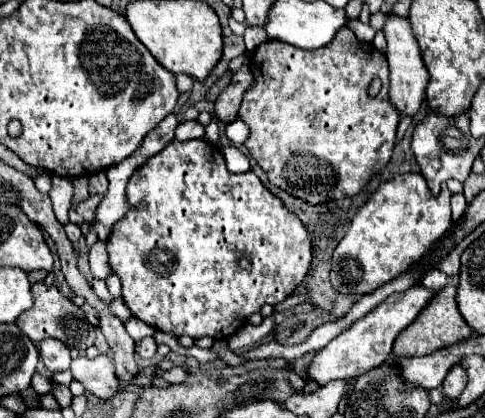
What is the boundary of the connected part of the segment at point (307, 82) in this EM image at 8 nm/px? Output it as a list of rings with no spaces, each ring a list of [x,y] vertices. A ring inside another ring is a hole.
[[[343,27],[343,31],[339,31],[327,47],[319,47],[319,51],[299,51],[299,47],[291,47],[289,43],[265,41],[255,49],[249,67],[255,85],[243,97],[239,119],[243,119],[251,131],[245,147],[273,185],[317,205],[357,195],[369,179],[389,163],[401,117],[387,95],[387,59],[373,43],[359,41],[349,27]],[[375,77],[383,81],[383,87],[377,97],[369,97],[367,89]]]

